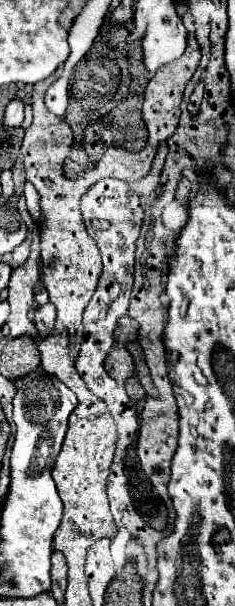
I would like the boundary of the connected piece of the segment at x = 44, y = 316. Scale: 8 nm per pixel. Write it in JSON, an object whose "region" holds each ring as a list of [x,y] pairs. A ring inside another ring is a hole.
{"region":[[[52,303],[40,305],[34,317],[34,325],[38,329],[38,337],[46,337],[50,333],[50,329],[54,329],[56,323],[56,307]]]}

